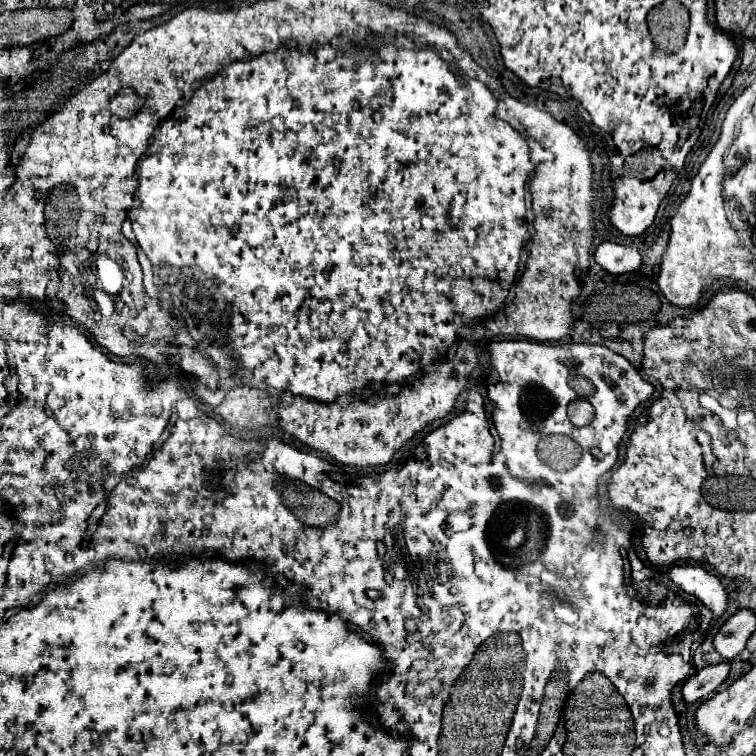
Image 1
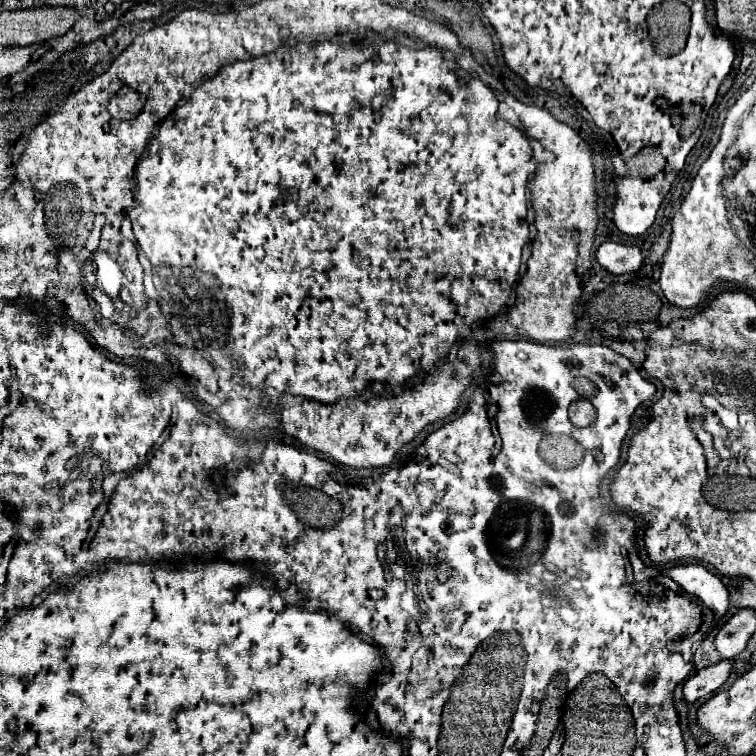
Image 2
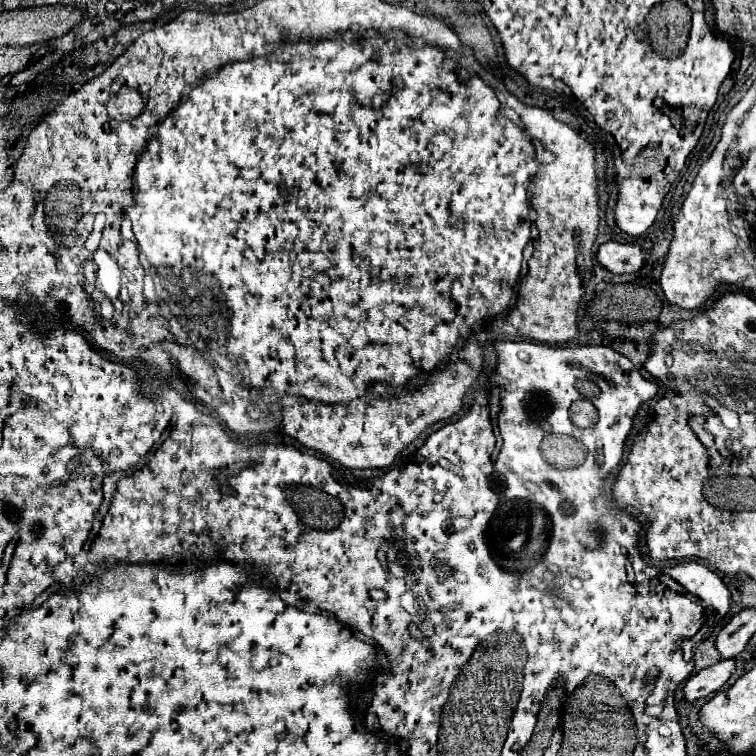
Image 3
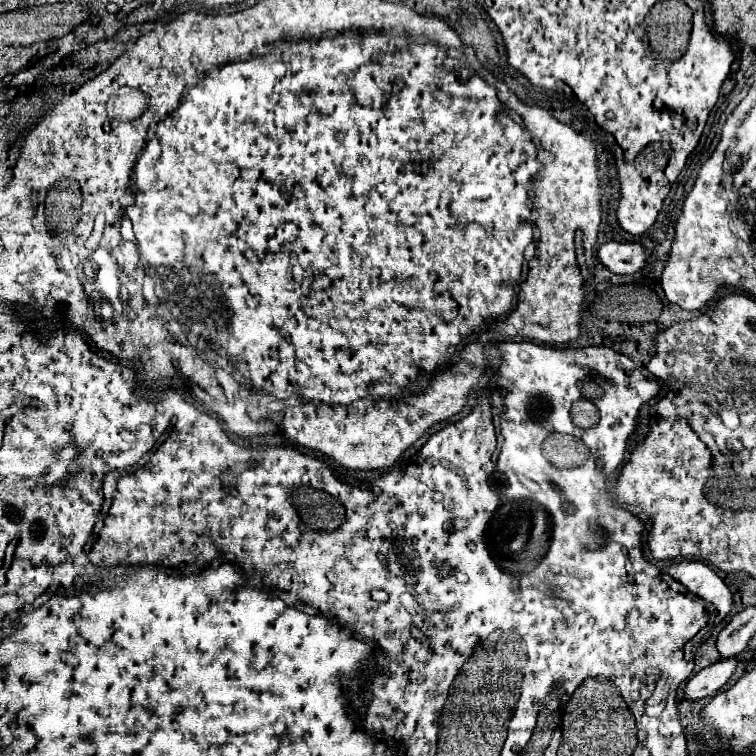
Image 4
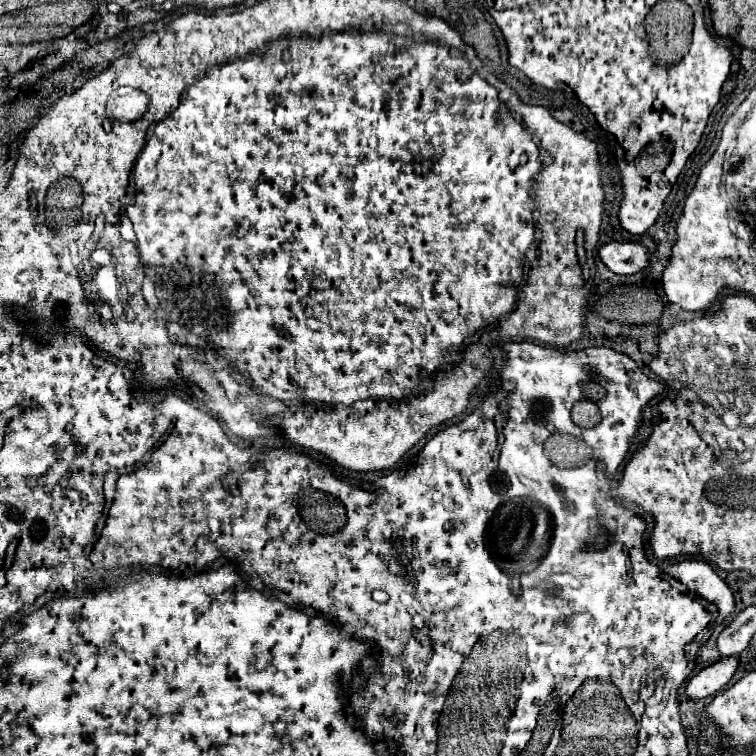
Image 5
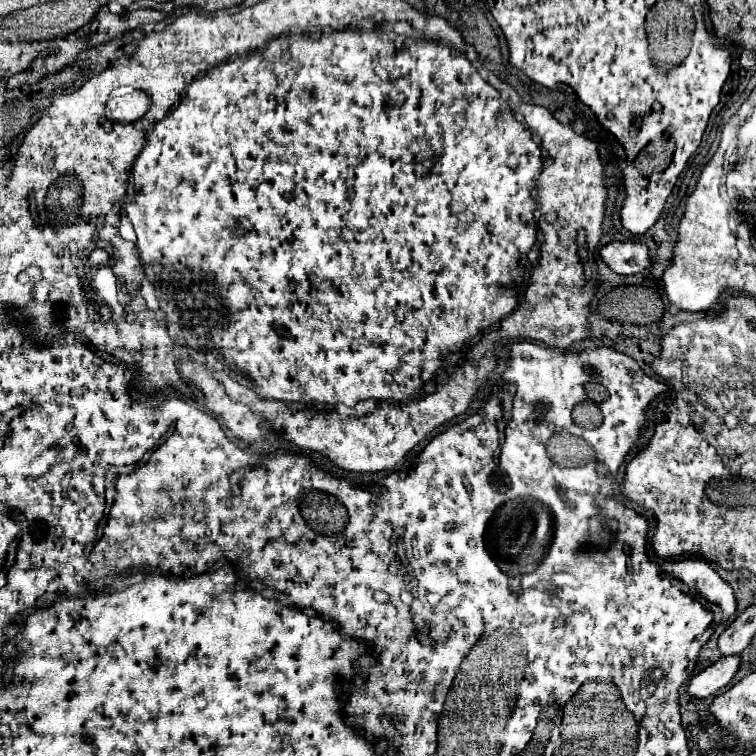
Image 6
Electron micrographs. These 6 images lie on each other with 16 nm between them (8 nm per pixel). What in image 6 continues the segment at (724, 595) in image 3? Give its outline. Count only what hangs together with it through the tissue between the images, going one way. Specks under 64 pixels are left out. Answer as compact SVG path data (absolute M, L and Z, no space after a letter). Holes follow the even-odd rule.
M688 558L688 560L680 560L680 562L670 562L670 565L667 563L666 566L667 572L664 571L664 573L682 580L690 588L694 588L702 596L706 596L712 604L720 606L723 619L728 619L736 612L734 590L730 588L728 582L724 582L716 574L716 570L710 566L710 562L706 562L702 558Z

